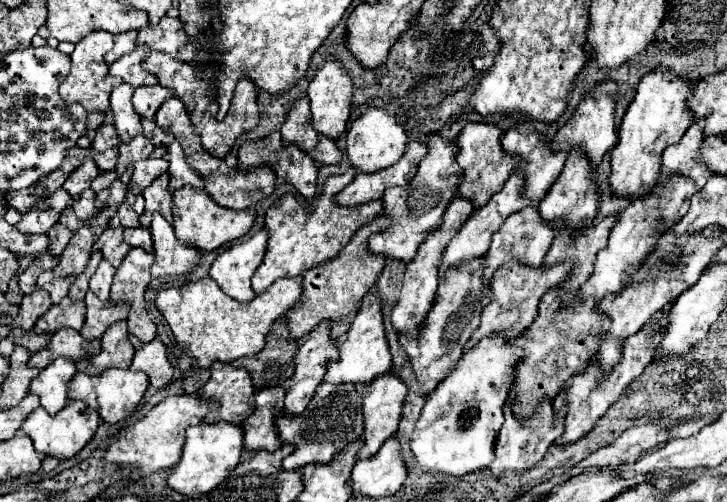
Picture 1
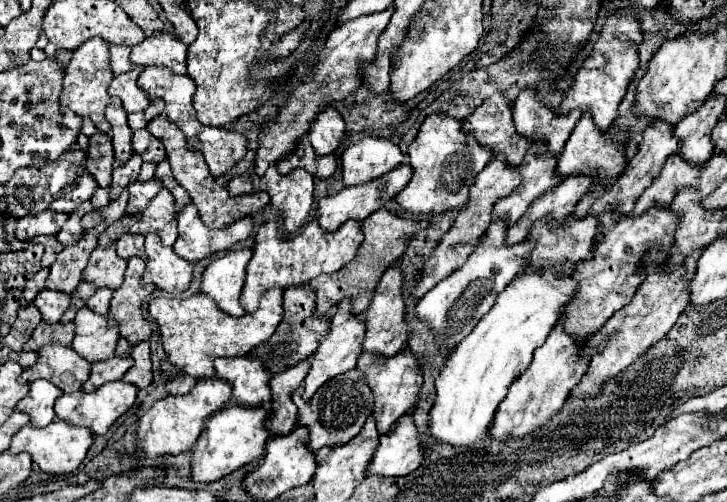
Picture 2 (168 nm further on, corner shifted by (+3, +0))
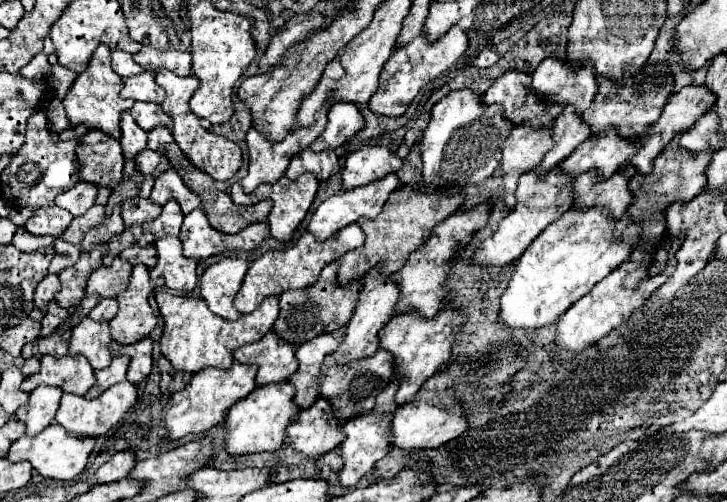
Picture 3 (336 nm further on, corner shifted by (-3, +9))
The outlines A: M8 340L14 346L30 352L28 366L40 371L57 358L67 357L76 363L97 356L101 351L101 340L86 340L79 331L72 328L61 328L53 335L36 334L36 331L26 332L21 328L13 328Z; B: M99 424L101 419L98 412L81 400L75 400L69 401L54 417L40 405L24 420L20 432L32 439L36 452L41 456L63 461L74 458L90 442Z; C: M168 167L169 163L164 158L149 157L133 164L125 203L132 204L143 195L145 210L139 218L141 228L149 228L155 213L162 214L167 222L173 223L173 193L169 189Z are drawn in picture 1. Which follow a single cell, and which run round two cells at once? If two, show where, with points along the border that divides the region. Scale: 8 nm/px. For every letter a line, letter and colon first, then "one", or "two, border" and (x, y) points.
A: two, border (51, 335), (45, 347), (30, 354)
B: one
C: two, border (166, 173), (161, 173), (142, 192), (143, 194)

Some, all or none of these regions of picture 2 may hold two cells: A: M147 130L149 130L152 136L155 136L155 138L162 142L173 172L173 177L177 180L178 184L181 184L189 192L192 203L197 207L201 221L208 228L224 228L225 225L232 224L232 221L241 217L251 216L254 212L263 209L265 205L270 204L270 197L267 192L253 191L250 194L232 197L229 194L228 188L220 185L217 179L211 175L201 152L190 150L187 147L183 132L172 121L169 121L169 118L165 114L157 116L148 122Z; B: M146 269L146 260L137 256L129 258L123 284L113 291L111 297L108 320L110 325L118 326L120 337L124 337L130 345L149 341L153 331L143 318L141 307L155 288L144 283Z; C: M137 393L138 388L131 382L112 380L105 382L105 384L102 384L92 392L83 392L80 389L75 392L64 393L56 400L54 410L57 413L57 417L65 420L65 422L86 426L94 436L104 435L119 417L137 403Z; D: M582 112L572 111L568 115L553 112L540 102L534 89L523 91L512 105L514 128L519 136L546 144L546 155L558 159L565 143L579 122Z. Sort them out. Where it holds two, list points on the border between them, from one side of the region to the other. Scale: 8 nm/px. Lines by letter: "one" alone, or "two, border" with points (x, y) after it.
A: one
B: one
C: one
D: one

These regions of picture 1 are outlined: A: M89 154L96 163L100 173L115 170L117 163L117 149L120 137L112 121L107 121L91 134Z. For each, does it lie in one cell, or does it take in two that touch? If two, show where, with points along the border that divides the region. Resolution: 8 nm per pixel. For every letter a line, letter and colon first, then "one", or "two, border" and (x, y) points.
A: one

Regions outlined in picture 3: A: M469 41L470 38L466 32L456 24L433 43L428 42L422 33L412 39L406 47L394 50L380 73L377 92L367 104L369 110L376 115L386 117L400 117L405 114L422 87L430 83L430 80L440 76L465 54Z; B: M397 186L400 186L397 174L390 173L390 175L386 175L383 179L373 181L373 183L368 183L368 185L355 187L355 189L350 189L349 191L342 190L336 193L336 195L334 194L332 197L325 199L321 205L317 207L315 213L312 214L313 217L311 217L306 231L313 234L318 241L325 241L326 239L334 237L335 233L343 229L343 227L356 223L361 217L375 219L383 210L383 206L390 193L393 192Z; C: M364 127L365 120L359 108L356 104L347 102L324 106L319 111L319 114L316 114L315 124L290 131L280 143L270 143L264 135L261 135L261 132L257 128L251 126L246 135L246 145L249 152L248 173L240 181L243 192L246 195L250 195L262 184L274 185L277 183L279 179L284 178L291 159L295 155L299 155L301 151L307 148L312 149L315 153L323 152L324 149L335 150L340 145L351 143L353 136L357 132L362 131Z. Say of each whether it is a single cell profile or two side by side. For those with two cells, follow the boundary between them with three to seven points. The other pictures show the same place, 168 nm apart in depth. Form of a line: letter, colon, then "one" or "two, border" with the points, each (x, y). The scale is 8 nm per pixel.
A: one
B: one
C: two, border (330, 106), (327, 111), (326, 125), (310, 147)

